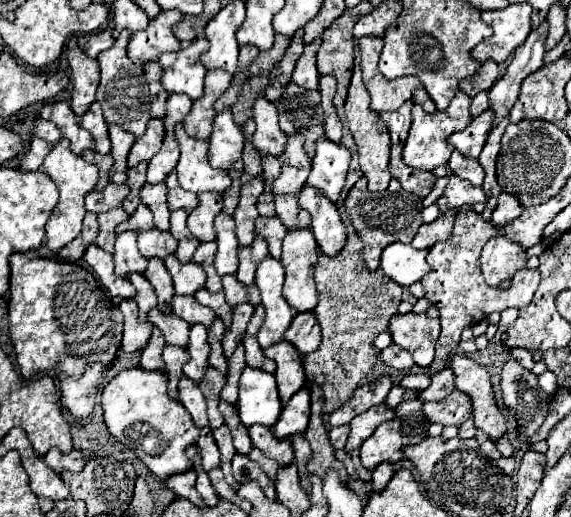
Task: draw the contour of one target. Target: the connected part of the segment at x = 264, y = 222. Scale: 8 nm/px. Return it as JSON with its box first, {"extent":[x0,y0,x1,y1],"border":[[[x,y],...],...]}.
{"extent":[255,216,287,258],"border":[[[257,216],[255,220],[255,232],[267,242],[269,246],[269,254],[273,258],[281,258],[281,240],[287,232],[287,228],[283,226],[283,222],[273,216],[273,218],[265,218],[265,216]]]}

